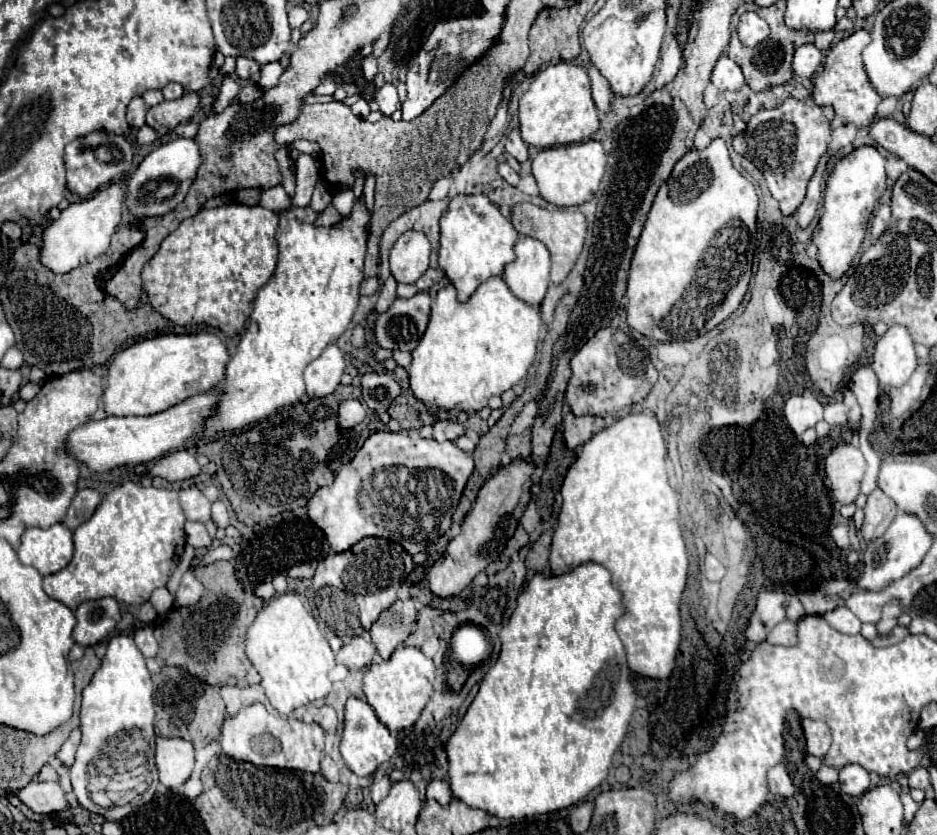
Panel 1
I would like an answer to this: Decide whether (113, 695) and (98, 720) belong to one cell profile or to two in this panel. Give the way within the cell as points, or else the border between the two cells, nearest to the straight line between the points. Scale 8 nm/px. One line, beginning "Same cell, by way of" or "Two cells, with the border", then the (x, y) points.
Same cell, by way of (107, 709)

